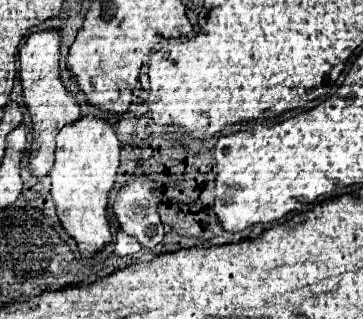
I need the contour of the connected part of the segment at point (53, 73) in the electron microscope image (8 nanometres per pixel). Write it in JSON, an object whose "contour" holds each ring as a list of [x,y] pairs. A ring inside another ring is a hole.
{"contour":[[[42,31],[32,33],[28,41],[20,49],[20,83],[26,113],[32,121],[32,143],[30,151],[30,173],[34,177],[44,177],[54,165],[54,149],[56,135],[64,125],[80,119],[80,105],[76,105],[74,97],[64,89],[60,79],[60,33],[58,31]]]}

